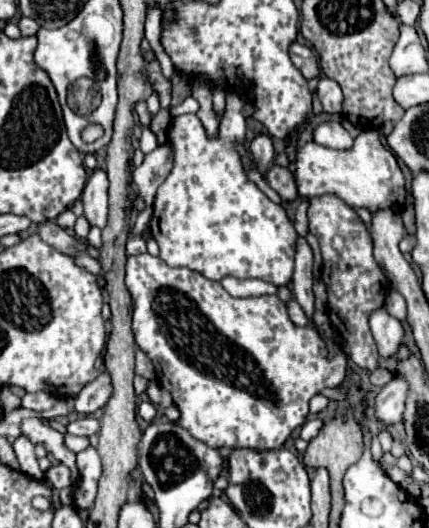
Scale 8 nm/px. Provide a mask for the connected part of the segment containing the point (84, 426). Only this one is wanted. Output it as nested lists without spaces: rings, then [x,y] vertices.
[[[80,417],[68,425],[70,435],[84,435],[84,437],[94,435],[98,429],[100,429],[100,423],[94,417]]]

